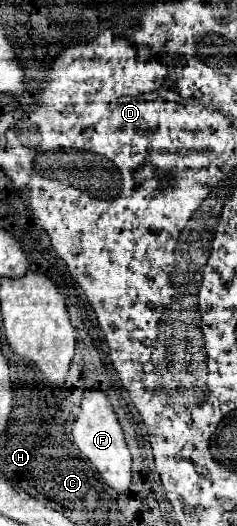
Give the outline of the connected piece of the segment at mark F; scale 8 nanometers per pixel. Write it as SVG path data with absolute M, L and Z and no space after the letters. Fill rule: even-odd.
M87 391L81 403L81 413L73 425L73 439L75 445L79 445L79 451L83 455L87 455L87 459L97 467L99 475L105 479L105 483L123 493L129 489L129 481L131 481L131 457L129 457L129 449L123 437L123 429L113 413L111 403L107 401L107 397L101 391Z

